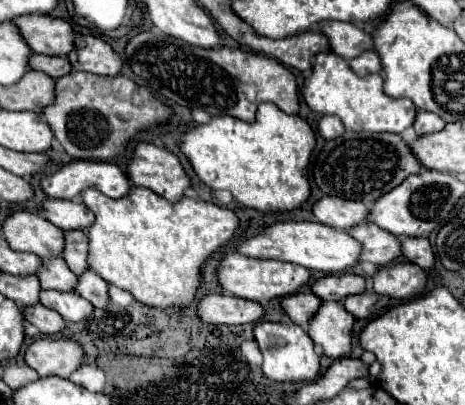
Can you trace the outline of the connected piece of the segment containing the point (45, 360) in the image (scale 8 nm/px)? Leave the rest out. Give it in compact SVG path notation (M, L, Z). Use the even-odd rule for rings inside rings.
M44 337L28 345L24 353L24 361L40 377L46 377L46 375L70 377L70 373L80 367L82 355L84 351L76 341Z

